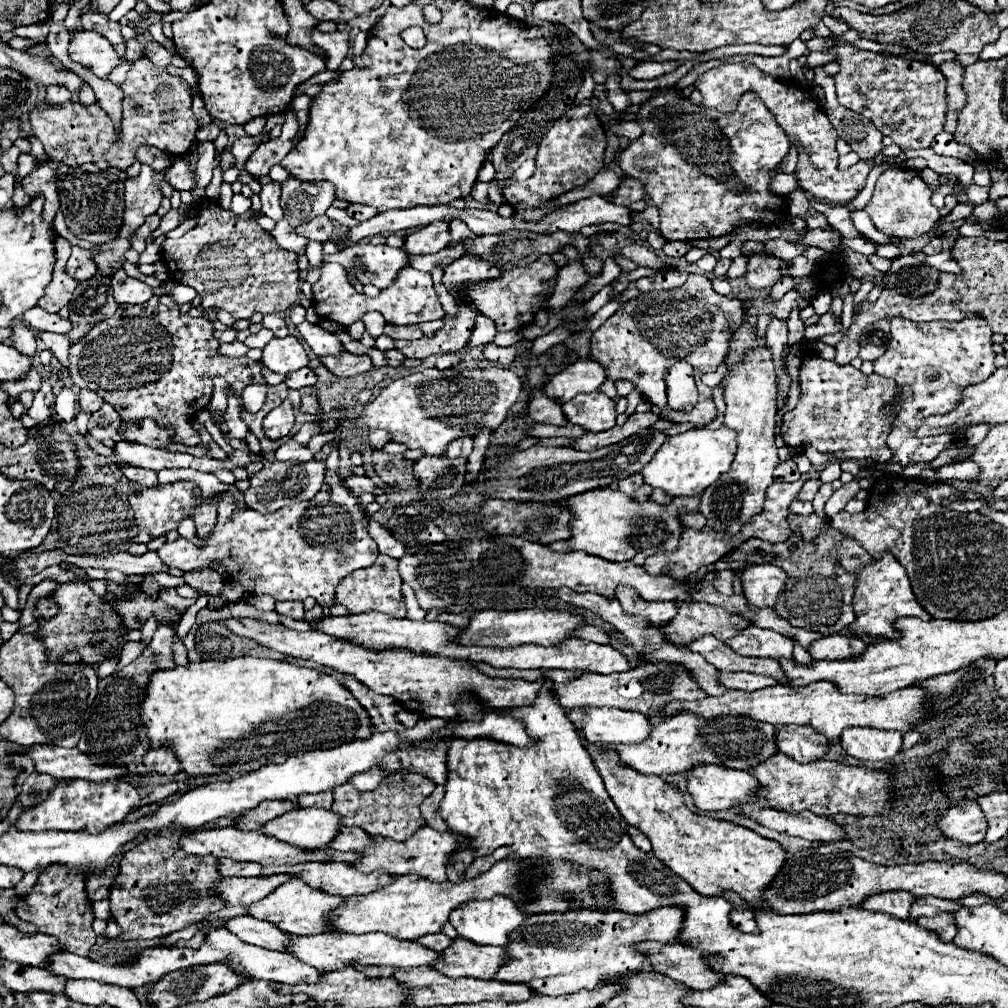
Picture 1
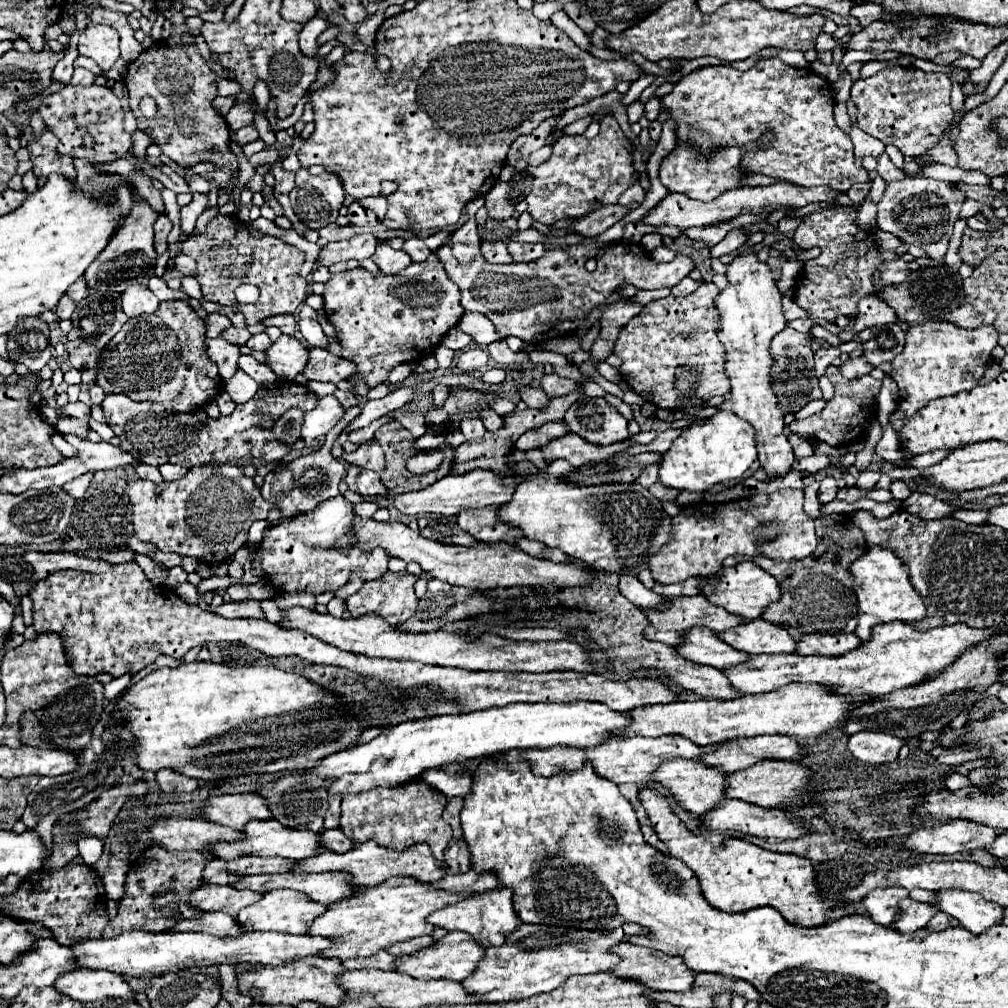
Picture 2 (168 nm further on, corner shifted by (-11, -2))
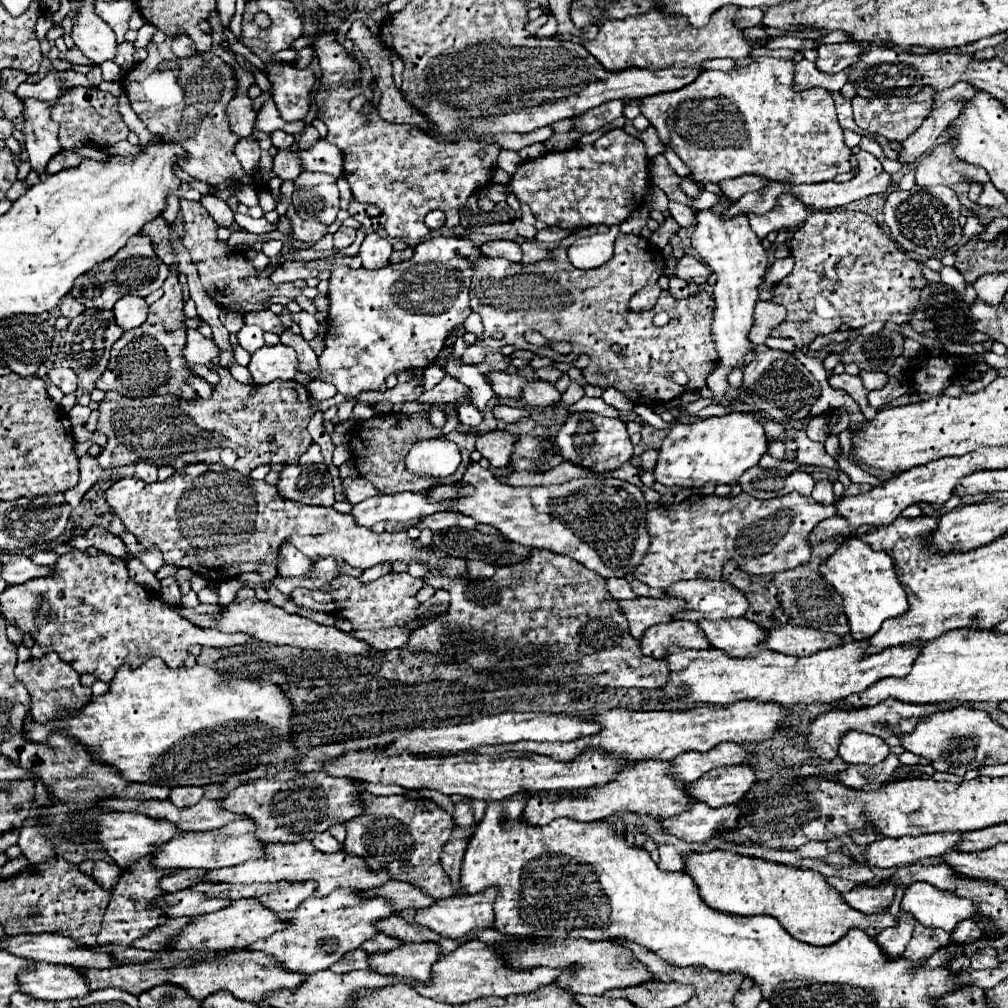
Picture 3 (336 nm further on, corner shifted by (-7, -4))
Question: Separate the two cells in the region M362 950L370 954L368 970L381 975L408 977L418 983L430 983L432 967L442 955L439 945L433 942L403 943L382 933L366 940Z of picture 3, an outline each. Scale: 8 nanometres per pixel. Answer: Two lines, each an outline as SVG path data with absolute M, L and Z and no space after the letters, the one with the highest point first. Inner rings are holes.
M378 933L378 935L366 940L366 943L362 944L362 950L367 952L367 954L383 953L394 950L398 948L398 946L401 946L401 944L404 943L397 939L390 938L390 936L385 934Z
M433 942L404 943L389 952L370 954L368 970L430 983L432 967L441 955L439 945Z

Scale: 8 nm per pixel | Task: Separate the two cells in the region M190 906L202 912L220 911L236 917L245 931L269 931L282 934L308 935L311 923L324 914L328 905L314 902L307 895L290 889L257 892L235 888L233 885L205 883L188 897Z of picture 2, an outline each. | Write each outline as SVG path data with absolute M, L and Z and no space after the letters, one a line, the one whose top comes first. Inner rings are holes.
M205 883L188 897L190 906L202 912L220 911L236 917L246 906L259 902L264 892L235 888L233 885Z
M278 889L264 893L259 902L242 908L236 921L245 931L269 931L282 934L308 935L311 923L324 914L328 905L314 902L307 895L290 889Z

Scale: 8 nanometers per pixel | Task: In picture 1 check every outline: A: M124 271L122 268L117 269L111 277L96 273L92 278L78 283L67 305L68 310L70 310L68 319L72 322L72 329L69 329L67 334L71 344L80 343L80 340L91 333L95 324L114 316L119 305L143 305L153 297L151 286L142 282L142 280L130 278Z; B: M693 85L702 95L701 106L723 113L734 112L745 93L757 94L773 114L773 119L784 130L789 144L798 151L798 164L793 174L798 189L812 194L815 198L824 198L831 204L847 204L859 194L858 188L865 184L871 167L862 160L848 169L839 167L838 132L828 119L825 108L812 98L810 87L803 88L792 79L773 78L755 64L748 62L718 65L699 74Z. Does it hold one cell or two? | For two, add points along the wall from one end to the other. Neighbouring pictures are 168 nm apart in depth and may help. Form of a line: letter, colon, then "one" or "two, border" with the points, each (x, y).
A: two, border (111, 277), (112, 297), (118, 305)
B: one

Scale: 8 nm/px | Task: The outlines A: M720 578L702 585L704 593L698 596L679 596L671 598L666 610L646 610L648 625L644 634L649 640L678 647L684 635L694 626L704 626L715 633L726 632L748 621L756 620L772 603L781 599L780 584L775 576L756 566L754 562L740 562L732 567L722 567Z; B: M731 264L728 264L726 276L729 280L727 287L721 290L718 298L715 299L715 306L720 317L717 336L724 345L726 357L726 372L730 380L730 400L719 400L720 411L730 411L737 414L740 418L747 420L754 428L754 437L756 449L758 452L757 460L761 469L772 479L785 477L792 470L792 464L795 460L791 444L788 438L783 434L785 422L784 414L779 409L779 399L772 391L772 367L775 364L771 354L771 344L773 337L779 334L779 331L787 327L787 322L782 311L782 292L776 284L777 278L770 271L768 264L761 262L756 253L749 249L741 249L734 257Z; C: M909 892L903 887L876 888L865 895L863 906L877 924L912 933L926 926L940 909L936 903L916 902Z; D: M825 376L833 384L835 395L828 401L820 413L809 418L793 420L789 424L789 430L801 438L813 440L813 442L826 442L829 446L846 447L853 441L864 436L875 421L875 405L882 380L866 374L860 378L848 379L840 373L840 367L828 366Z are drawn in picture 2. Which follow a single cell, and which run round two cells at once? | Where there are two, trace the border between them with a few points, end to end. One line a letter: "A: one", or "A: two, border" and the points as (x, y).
A: two, border (704, 593), (713, 603), (748, 620)
B: one
C: two, border (909, 898), (906, 897), (898, 905), (900, 909), (899, 916), (891, 924)
D: one

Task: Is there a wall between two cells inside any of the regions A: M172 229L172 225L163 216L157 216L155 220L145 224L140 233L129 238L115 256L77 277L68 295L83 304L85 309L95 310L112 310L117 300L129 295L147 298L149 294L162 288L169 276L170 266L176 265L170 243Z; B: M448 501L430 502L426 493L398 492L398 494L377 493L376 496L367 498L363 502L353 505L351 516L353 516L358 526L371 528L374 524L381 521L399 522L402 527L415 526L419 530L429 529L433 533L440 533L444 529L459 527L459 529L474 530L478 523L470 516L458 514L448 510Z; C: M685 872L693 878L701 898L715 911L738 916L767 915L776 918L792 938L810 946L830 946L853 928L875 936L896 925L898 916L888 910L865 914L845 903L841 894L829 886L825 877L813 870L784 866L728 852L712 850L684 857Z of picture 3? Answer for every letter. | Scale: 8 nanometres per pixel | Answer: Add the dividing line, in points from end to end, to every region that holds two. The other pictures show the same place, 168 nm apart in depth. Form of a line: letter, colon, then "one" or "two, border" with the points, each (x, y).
A: two, border (139, 233), (144, 234), (150, 240), (154, 254), (169, 267)
B: two, border (447, 510), (429, 513), (411, 524)
C: one

